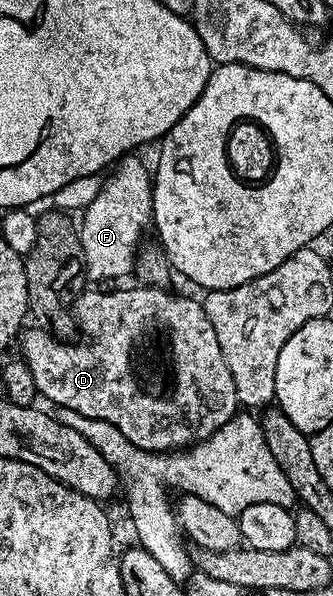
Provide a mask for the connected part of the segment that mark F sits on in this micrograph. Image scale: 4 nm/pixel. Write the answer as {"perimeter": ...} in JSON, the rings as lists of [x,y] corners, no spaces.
{"perimeter":[[[136,155],[121,157],[103,178],[98,195],[83,210],[84,222],[78,225],[84,252],[84,271],[89,282],[95,283],[111,276],[124,279],[127,273],[133,272],[136,255],[142,245],[140,236],[147,229],[149,232],[152,225],[153,184],[154,177],[149,166],[147,169]]]}

